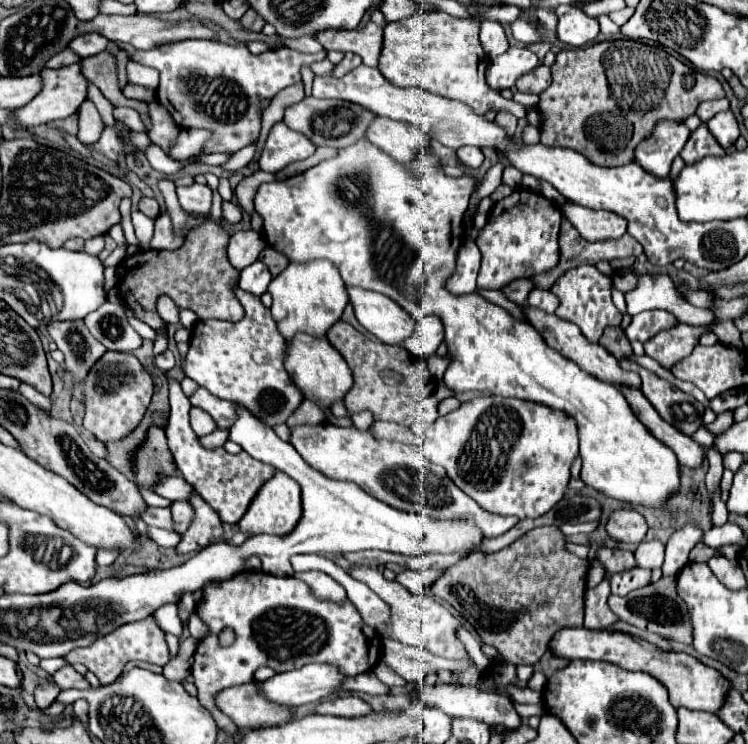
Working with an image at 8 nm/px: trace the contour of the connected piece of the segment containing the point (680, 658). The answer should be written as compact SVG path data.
M564 629L554 635L550 641L550 649L556 655L568 657L568 659L600 659L614 663L622 669L628 671L646 671L660 679L668 693L670 693L670 703L678 707L688 707L688 709L698 709L698 711L708 711L708 713L718 713L718 707L726 701L726 691L732 689L732 683L716 669L704 665L700 659L686 655L686 653L676 653L676 651L662 651L656 645L638 639L628 633L618 633L618 631L592 631L592 629Z

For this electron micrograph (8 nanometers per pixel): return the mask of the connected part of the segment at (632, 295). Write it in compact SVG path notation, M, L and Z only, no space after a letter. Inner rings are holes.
M636 273L636 287L626 291L628 313L636 315L650 309L674 311L682 323L692 325L712 325L714 315L708 309L698 309L684 301L674 287L674 281L668 275L640 275Z

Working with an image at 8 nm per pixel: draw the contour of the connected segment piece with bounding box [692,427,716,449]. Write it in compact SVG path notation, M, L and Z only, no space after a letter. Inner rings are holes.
M700 427L700 431L696 431L694 435L692 435L692 439L696 441L696 443L700 443L704 449L708 449L712 443L714 443L714 435L712 435L712 431L708 431L706 427Z

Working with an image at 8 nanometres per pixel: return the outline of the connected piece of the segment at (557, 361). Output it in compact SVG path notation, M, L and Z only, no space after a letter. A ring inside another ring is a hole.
M360 139L354 145L340 149L338 157L326 159L300 175L260 185L254 197L254 205L264 219L264 235L268 245L286 255L290 261L308 263L314 259L326 259L338 267L346 287L364 287L384 293L416 319L426 315L438 315L444 323L444 339L448 351L454 355L454 361L444 375L444 383L454 389L454 393L488 391L492 395L528 399L548 405L552 409L566 411L578 421L582 457L580 479L602 495L618 499L632 507L664 509L666 503L680 491L678 459L674 459L674 453L668 447L662 447L662 443L658 443L658 439L654 439L650 431L646 431L646 427L642 427L642 423L634 419L634 413L630 411L626 399L622 399L622 393L614 385L598 381L596 377L578 369L578 365L574 365L570 359L550 349L544 343L542 335L538 335L538 331L530 323L514 319L506 309L486 301L478 293L452 295L444 289L444 281L454 271L456 253L462 243L462 219L474 189L474 177L444 175L440 171L436 155L430 151L420 153L410 165L400 165L384 151L374 147L368 139ZM338 179L354 179L350 183L358 185L360 193L348 199L350 203L334 195ZM364 187L366 199L370 199L370 211L362 205Z

